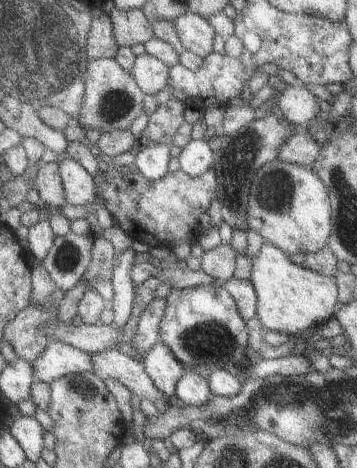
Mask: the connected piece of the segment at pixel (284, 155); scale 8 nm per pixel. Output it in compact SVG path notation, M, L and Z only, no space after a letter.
M295 133L285 141L278 152L278 158L286 163L311 167L317 160L320 147L317 141L310 140L308 133Z

